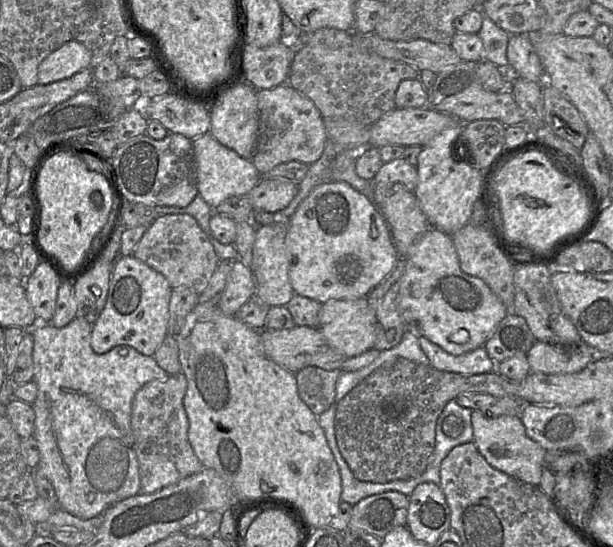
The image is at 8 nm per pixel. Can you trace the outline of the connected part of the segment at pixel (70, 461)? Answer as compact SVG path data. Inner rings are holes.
M75 317L67 326L62 327L62 328L57 328L50 323L38 323L38 325L36 325L32 329L24 329L25 331L30 331L32 333L33 339L34 339L33 355L32 355L32 357L33 357L33 380L32 381L35 382L35 384L37 385L37 389L38 389L37 398L33 404L33 409L35 412L35 429L34 429L33 437L36 439L36 441L38 443L38 447L39 447L39 451L40 451L40 461L39 461L37 468L35 470L31 470L31 471L35 471L35 473L39 473L41 476L45 477L47 480L49 480L51 482L51 484L54 487L57 498L58 498L58 505L57 505L58 508L62 508L63 510L67 511L71 515L78 517L80 519L83 519L83 520L92 519L100 514L103 514L105 512L105 510L107 508L109 508L110 506L141 493L139 463L138 463L138 459L137 459L137 455L136 455L136 451L135 451L134 435L133 435L133 431L132 431L132 427L131 427L132 402L133 402L133 399L134 399L136 393L146 383L151 382L153 380L167 380L170 377L170 375L157 364L157 362L155 361L153 356L143 355L131 346L126 346L126 345L115 346L114 348L112 348L111 350L109 350L108 352L106 352L104 354L95 353L91 347L92 326L93 326L93 324L88 323L84 319Z

